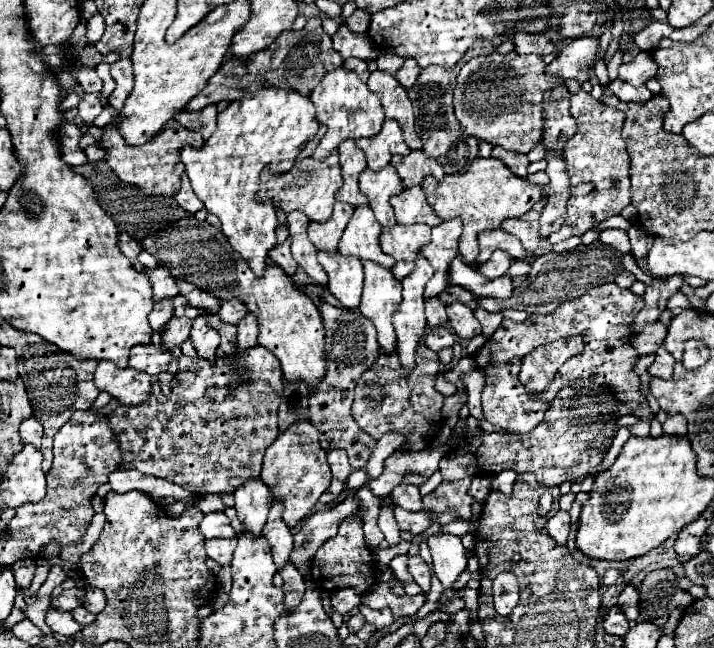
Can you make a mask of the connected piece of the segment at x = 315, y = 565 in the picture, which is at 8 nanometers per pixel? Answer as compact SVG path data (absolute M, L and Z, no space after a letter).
M359 517L343 519L343 523L339 523L339 533L335 537L327 539L321 545L321 549L315 553L313 563L311 563L311 573L313 573L315 583L325 591L353 587L353 589L357 589L357 593L365 593L377 583L377 579L375 579L377 565L373 563L371 549L365 545Z

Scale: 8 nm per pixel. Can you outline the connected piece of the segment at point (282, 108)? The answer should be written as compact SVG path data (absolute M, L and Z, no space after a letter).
M263 87L257 93L247 93L243 99L231 101L217 117L217 131L201 149L183 147L181 151L181 161L185 163L185 173L191 179L195 195L209 213L219 217L223 225L221 231L255 275L263 275L265 257L277 243L275 207L255 199L259 173L265 165L271 165L275 173L289 171L305 143L315 137L317 129L315 105L307 95L299 95L291 89Z

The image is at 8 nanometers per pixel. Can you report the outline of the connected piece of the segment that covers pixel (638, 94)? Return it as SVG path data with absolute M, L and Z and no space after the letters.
M615 79L607 85L623 103L647 103L647 99L651 99L651 91L647 91L645 85L641 87L631 87L629 83L621 81L621 79Z

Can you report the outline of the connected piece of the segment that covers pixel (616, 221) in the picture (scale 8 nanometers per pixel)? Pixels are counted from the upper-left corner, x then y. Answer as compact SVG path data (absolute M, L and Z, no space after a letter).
M617 215L617 217L609 217L609 219L605 219L603 223L597 223L593 229L597 229L597 231L603 231L603 229L607 229L607 227L617 227L617 229L623 229L623 231L627 231L627 229L631 227L631 221L627 221L625 217Z

